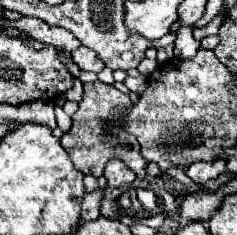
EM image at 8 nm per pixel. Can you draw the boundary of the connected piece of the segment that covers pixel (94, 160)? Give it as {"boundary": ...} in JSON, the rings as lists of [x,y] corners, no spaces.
{"boundary":[[[95,80],[93,84],[85,84],[85,94],[83,94],[83,100],[79,102],[79,110],[73,114],[73,126],[71,126],[71,130],[67,134],[63,134],[61,146],[67,150],[69,158],[75,164],[75,168],[79,172],[83,172],[83,174],[91,174],[91,176],[99,178],[103,174],[103,168],[105,168],[105,164],[109,160],[121,160],[121,162],[125,162],[137,174],[137,178],[153,182],[153,184],[165,188],[175,198],[185,198],[187,194],[191,194],[189,186],[181,186],[181,188],[171,188],[169,190],[159,178],[147,174],[147,160],[141,156],[141,146],[139,146],[139,142],[137,142],[137,138],[133,134],[129,134],[127,130],[123,130],[123,126],[119,126],[119,124],[115,124],[109,134],[103,132],[101,122],[109,122],[109,120],[117,118],[113,108],[129,106],[129,104],[131,104],[129,96],[123,94],[123,92],[119,92],[115,86],[103,84],[99,80]]]}

